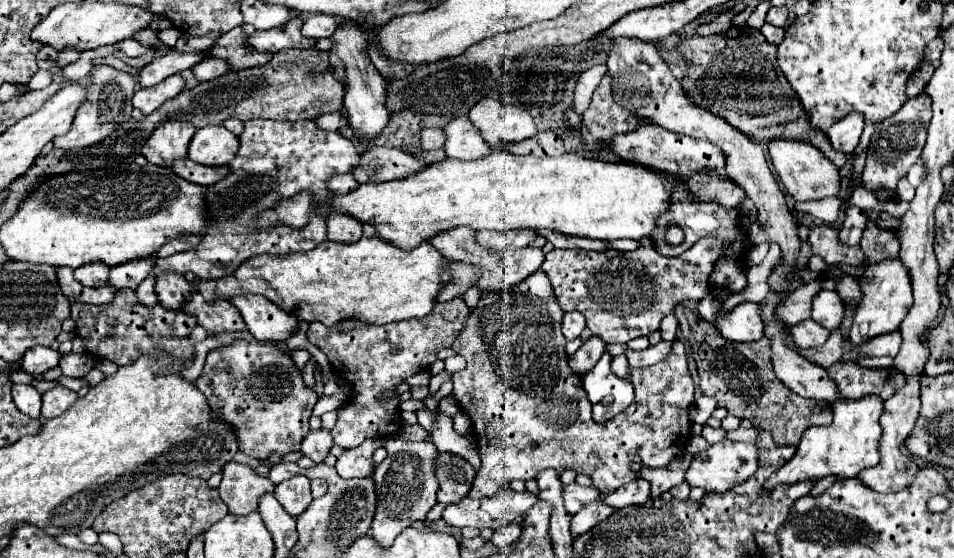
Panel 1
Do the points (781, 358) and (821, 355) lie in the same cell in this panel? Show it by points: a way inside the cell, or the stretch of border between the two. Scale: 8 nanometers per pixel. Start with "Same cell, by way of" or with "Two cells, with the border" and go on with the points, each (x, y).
Two cells, with the border (789, 337), (787, 348), (793, 349), (804, 359), (811, 361), (819, 368), (827, 370)

